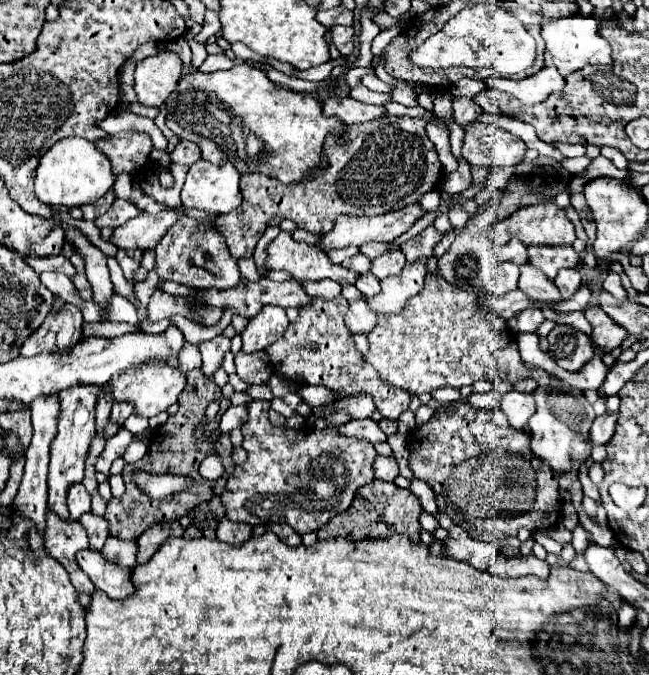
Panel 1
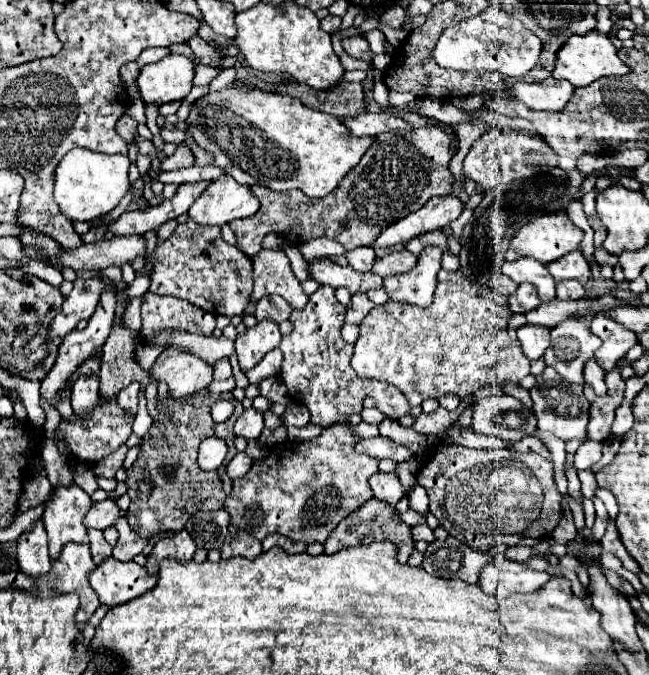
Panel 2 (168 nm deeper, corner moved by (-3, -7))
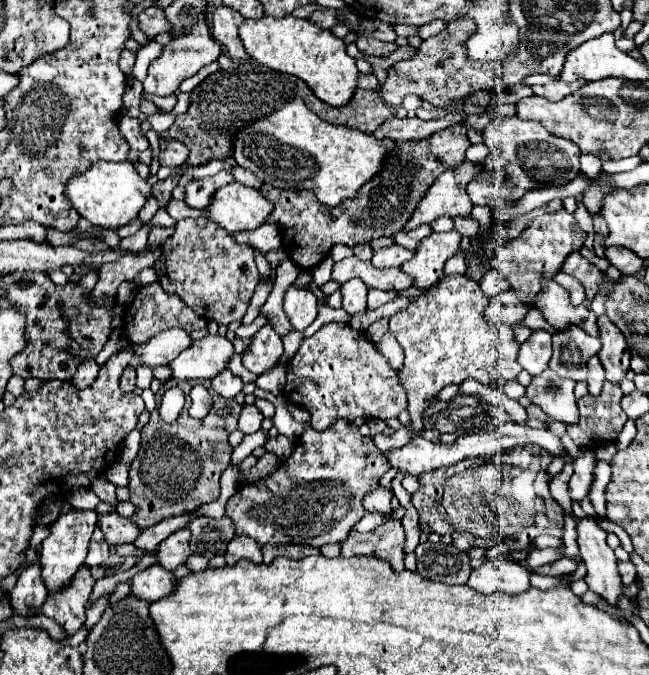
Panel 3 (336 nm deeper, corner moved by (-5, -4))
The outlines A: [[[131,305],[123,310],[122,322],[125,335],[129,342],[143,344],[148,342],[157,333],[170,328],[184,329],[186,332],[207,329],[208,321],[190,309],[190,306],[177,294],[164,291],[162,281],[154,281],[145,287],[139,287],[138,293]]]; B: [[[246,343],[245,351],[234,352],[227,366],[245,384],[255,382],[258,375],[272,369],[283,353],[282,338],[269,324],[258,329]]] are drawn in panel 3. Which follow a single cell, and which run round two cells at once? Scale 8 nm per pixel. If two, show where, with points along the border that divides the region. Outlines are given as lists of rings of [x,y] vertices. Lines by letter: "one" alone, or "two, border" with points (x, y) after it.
A: one
B: two, border (241, 353), (240, 359), (243, 365), (257, 375)

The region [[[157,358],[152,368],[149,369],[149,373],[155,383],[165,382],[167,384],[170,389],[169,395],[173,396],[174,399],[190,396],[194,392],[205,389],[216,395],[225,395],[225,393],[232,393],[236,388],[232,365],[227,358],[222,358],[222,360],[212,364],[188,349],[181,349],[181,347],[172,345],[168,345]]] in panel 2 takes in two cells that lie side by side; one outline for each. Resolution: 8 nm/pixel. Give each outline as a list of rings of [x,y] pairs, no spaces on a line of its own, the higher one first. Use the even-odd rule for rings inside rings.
[[[168,345],[157,358],[149,373],[155,383],[167,384],[174,399],[208,389],[213,380],[213,364],[188,349]]]
[[[222,358],[213,364],[214,373],[213,380],[208,386],[207,390],[216,395],[225,395],[225,393],[232,393],[236,388],[234,374],[232,374],[232,365],[229,359]]]

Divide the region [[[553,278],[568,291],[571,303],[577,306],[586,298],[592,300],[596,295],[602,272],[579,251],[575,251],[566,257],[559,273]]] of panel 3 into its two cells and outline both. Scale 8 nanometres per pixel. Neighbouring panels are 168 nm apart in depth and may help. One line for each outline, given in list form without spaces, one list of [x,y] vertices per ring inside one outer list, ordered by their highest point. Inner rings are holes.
[[[579,251],[570,253],[566,257],[559,272],[564,272],[584,286],[585,296],[588,300],[592,300],[598,291],[598,285],[602,281],[602,272],[596,265],[593,265],[584,258]]]
[[[559,272],[553,278],[557,281],[557,283],[559,283],[561,287],[564,287],[564,289],[568,291],[570,301],[573,303],[573,305],[580,305],[587,298],[585,296],[584,286],[571,275],[568,275],[564,272]]]

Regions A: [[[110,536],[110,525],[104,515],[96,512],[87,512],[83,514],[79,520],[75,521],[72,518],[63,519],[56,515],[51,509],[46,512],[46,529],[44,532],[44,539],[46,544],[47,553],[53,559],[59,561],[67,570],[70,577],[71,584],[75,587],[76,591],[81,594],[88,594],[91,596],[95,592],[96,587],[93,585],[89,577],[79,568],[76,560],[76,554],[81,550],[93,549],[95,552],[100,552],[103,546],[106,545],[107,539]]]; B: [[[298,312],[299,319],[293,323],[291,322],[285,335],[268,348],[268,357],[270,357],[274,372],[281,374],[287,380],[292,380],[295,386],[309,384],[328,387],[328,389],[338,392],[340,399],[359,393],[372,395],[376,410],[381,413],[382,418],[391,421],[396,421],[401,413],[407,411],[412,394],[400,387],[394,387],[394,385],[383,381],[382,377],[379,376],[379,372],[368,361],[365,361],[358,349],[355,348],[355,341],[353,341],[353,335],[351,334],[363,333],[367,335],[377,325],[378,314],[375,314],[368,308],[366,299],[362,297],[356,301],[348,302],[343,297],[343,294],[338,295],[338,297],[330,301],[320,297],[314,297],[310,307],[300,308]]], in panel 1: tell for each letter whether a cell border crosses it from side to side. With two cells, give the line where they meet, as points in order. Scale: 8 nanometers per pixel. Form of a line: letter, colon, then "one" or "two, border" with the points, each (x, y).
A: two, border (78, 520), (86, 532), (87, 543), (90, 547)
B: two, border (349, 302), (348, 309), (344, 313), (343, 322), (351, 333)

